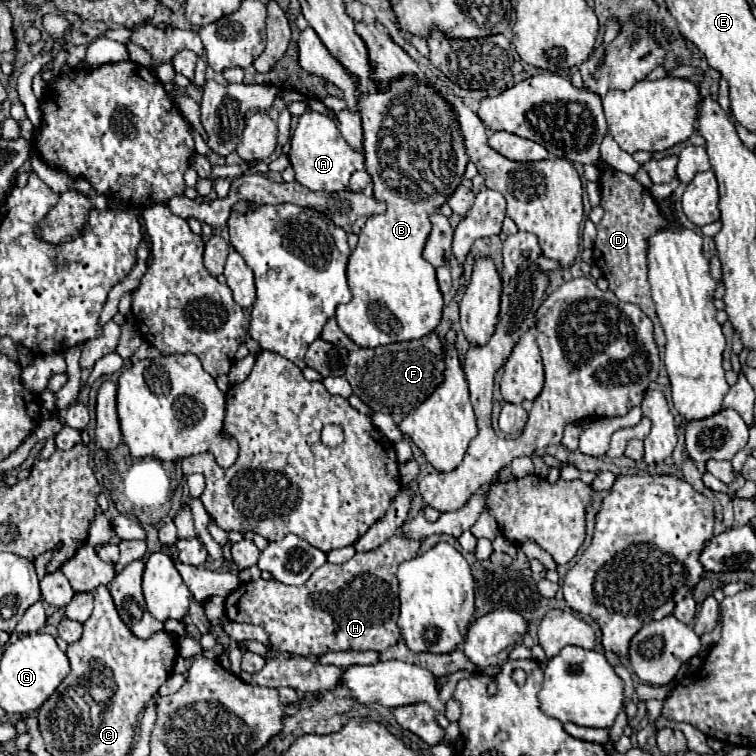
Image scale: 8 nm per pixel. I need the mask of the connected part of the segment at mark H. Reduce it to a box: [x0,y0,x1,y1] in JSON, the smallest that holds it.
[226,532,422,658]

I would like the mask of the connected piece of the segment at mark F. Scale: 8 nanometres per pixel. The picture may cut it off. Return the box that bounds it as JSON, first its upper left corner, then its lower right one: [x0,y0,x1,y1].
[346,332,444,416]

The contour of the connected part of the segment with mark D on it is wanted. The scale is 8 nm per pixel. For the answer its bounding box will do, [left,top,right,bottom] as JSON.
[594,162,668,350]

